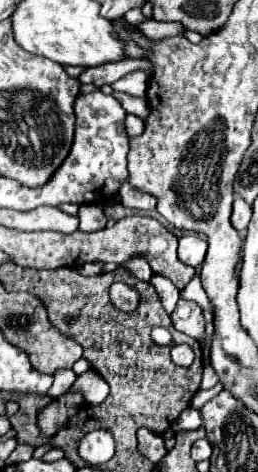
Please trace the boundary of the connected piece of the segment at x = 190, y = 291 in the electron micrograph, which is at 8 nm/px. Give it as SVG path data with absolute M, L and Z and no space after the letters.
M196 273L196 275L192 277L192 281L182 289L180 297L182 297L182 299L192 299L192 301L196 301L200 307L210 309L210 301L208 301L208 297L206 297L206 291L202 289L200 275L198 275L198 273Z

